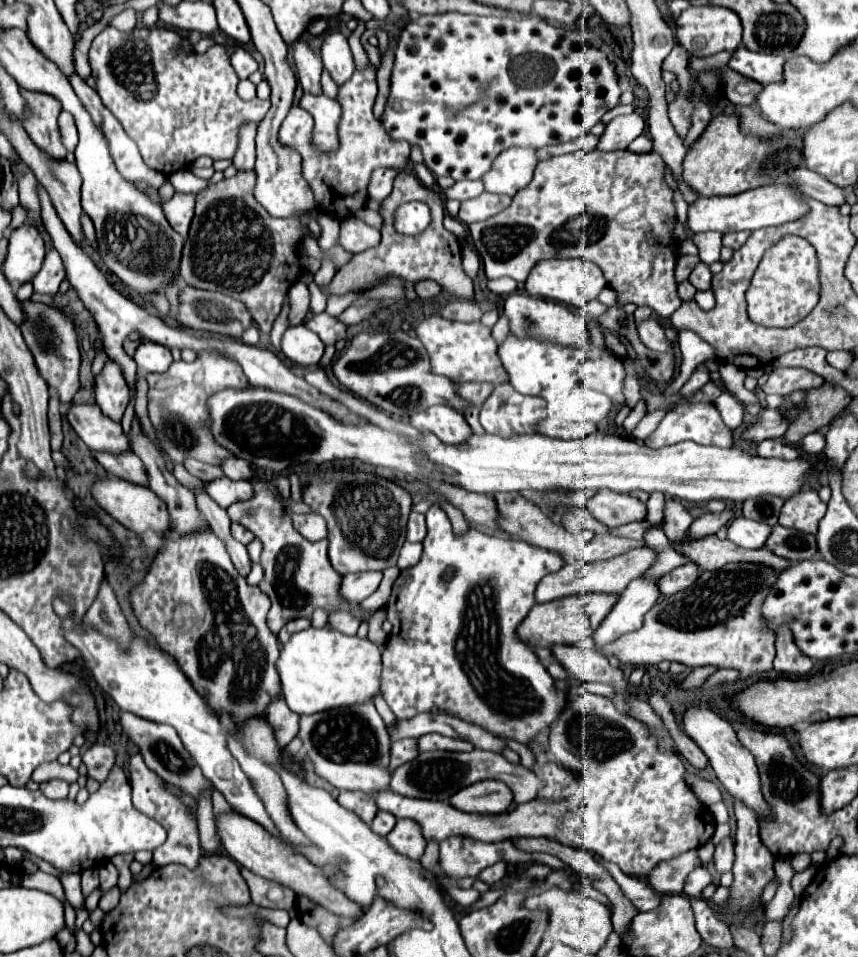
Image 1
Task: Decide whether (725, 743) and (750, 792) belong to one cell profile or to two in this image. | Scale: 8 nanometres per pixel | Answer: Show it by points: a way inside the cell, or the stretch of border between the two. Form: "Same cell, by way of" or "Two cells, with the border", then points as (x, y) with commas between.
Same cell, by way of (748, 778)

